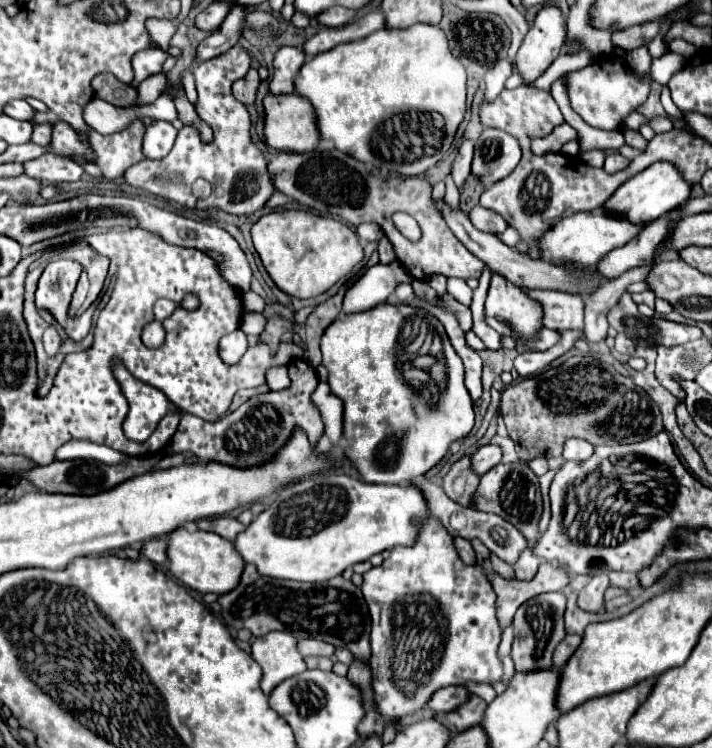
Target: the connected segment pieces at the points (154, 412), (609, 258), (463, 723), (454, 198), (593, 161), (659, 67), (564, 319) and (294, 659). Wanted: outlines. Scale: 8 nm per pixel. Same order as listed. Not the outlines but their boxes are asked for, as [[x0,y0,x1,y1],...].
[[112,358,172,442],[596,216,668,280],[436,694,486,732],[444,174,460,206],[582,150,604,168],[652,52,684,84],[526,290,584,330],[252,632,306,694]]

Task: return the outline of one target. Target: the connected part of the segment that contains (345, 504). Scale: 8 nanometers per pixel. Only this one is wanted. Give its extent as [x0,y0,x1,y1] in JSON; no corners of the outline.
[234,474,428,582]

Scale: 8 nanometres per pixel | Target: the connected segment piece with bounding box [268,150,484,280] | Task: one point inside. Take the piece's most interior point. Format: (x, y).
(343, 188)

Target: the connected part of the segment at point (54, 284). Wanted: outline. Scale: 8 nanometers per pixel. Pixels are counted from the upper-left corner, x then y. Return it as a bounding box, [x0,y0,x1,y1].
[36,260,80,328]

